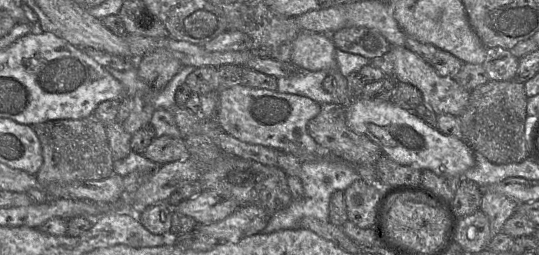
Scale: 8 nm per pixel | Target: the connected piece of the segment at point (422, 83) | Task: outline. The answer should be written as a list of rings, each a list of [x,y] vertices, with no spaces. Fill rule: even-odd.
[[[392,46],[389,50],[394,64],[393,76],[396,81],[415,86],[422,94],[423,103],[435,114],[459,116],[468,104],[470,92],[460,86],[454,78],[441,76],[432,65],[405,46]]]

